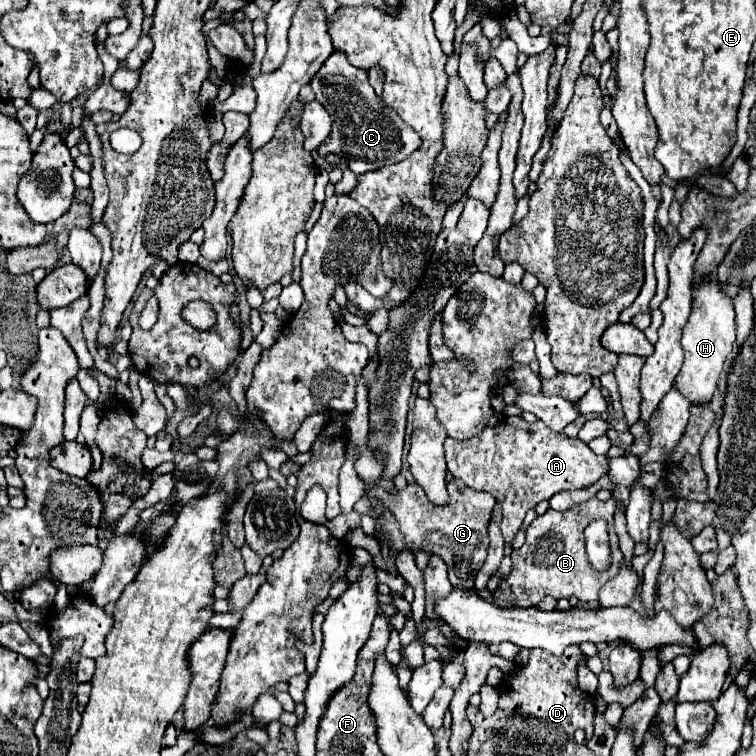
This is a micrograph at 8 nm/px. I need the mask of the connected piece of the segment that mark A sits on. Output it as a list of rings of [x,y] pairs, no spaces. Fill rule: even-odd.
[[[506,417],[495,426],[488,426],[478,435],[464,439],[464,441],[454,441],[448,437],[444,441],[444,451],[446,451],[448,471],[454,477],[462,479],[472,489],[478,489],[478,491],[482,489],[482,491],[492,493],[496,497],[496,501],[500,503],[500,507],[502,507],[500,531],[502,531],[506,545],[512,543],[528,509],[536,507],[544,499],[550,499],[550,495],[554,495],[558,491],[572,491],[572,489],[582,489],[582,487],[592,485],[602,475],[606,475],[606,463],[608,463],[608,457],[594,455],[584,441],[570,439],[563,432],[552,431],[542,421],[526,423],[520,417]]]

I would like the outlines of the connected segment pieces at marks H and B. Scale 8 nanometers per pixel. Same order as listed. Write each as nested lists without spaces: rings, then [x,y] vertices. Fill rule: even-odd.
[[[704,281],[694,291],[692,313],[688,317],[686,329],[682,333],[682,349],[684,349],[684,365],[674,381],[674,387],[692,403],[692,405],[706,405],[716,389],[720,373],[724,369],[724,361],[734,349],[734,335],[736,321],[734,321],[734,305],[732,299],[726,299],[714,281]]]
[[[594,497],[562,513],[546,511],[530,523],[526,529],[526,543],[520,549],[512,551],[510,557],[512,573],[494,591],[494,603],[498,607],[532,607],[546,595],[552,595],[554,599],[568,599],[570,595],[576,595],[580,601],[596,601],[600,587],[618,575],[624,559],[618,549],[618,537],[614,533],[614,499],[598,501]],[[596,519],[604,519],[610,533],[612,565],[604,573],[598,573],[590,567],[584,549],[584,527]]]

